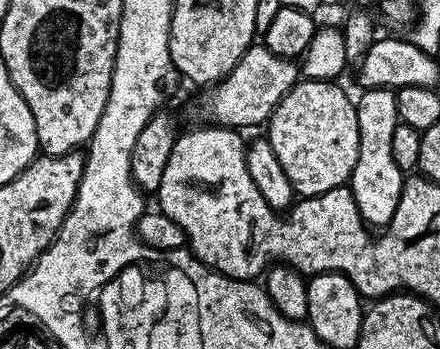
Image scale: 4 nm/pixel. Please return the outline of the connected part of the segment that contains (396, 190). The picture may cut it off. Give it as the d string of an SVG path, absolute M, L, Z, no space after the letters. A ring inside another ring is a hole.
M374 87L363 92L364 96L356 103L356 116L358 117L358 161L352 170L350 186L352 196L358 205L361 217L365 224L372 229L383 229L394 217L394 209L398 209L400 194L404 188L406 178L405 172L394 165L394 148L391 143L394 141L394 129L400 122L398 109L396 108L396 91L387 87Z

